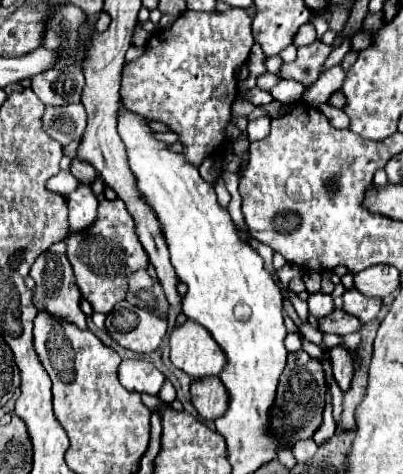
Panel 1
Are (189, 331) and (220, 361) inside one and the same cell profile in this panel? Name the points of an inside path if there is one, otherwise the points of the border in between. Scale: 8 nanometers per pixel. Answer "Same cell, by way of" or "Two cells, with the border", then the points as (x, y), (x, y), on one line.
Same cell, by way of (218, 361)

